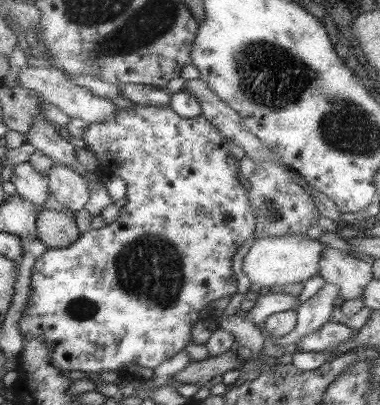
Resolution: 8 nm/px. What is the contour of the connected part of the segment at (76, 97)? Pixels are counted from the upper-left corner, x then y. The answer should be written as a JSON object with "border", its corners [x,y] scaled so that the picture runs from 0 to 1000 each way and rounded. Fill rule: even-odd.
{"border":[[[68,163],[68,168],[53,173],[47,195],[58,217],[89,225],[105,240],[105,247],[147,262],[179,291],[205,291],[218,301],[239,306],[300,294],[300,284],[305,284],[305,264],[295,257],[295,249],[250,240],[226,217],[195,210],[163,173],[137,163],[116,168]]]}

